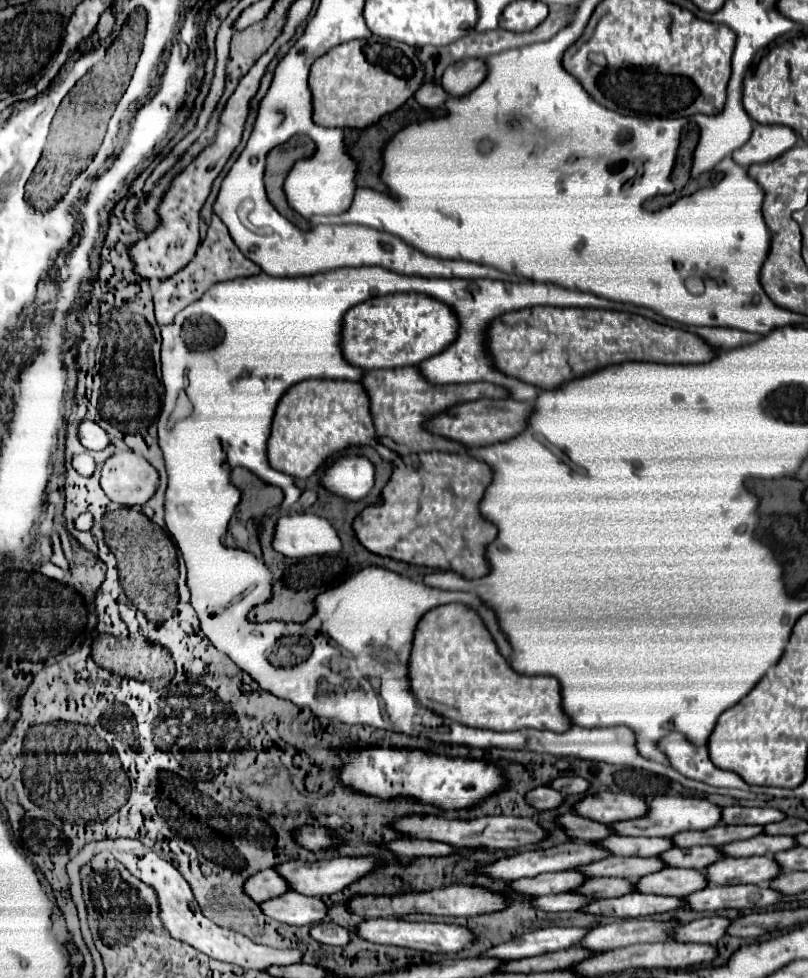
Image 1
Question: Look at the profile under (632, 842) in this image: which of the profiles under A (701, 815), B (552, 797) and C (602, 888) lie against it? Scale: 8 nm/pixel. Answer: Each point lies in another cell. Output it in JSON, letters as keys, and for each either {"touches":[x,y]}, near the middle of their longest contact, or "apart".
{"A":{"touches":[643,835]},"B":"apart","C":"apart"}

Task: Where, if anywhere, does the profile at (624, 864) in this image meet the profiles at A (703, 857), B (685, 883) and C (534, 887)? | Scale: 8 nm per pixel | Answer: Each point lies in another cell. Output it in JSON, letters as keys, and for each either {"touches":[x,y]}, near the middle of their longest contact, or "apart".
{"A":{"touches":[664,861]},"B":{"touches":[651,873]},"C":{"touches":[583,872]}}

